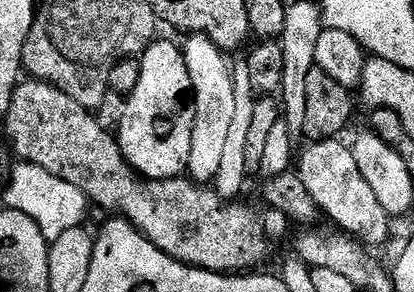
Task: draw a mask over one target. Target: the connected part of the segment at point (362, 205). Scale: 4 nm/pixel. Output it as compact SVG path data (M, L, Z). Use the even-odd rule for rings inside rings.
M340 139L311 142L307 146L309 149L298 157L298 174L301 181L313 197L314 203L322 210L323 216L333 217L345 234L384 233L390 224L388 213L382 207L382 203L378 203L370 183L362 179L362 171L358 171L358 163L354 163L351 148L342 142Z

